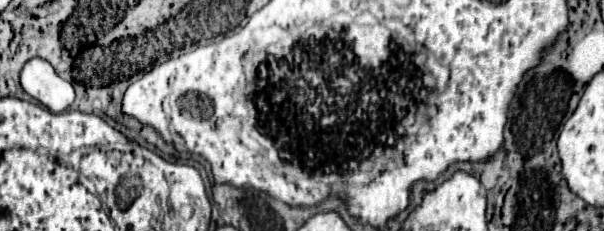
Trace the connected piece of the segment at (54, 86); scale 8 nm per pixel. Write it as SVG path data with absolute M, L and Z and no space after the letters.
M30 59L22 73L20 83L28 95L38 99L50 111L60 113L74 101L74 87L56 75L52 65L44 59Z

